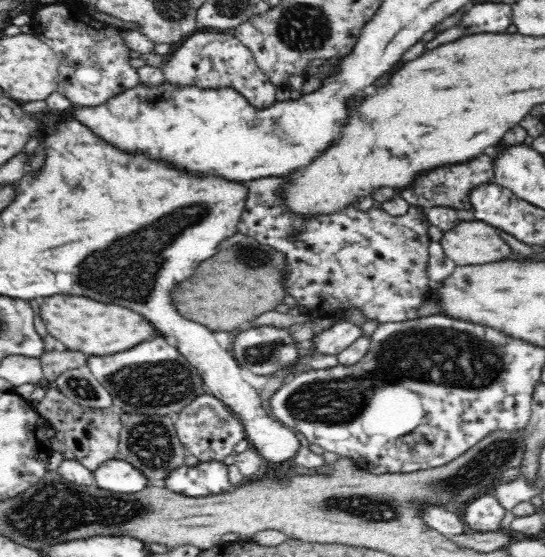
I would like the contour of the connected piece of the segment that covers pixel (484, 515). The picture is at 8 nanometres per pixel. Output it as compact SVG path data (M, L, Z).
M487 492L469 502L460 512L471 532L486 533L501 529L507 509L501 506L493 492Z

